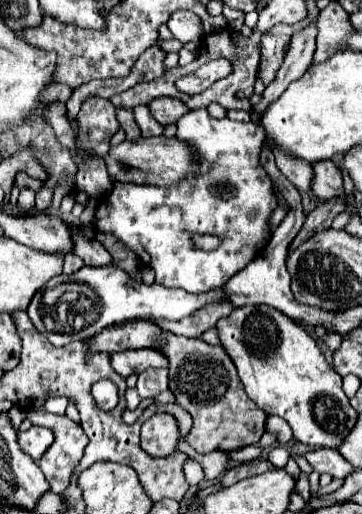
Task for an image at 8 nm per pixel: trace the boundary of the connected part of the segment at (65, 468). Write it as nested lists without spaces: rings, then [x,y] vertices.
[[[30,410],[26,412],[26,418],[32,424],[46,426],[54,432],[54,442],[46,450],[46,454],[38,460],[40,470],[44,472],[50,490],[60,494],[66,490],[72,470],[78,466],[82,452],[88,444],[88,436],[80,428],[80,424],[72,422],[68,416],[58,416],[50,414],[46,410]]]

